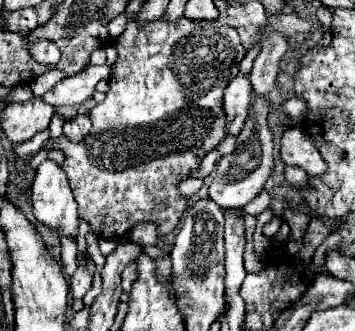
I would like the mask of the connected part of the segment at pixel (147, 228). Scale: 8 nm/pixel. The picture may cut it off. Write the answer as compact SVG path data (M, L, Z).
M145 221L135 225L135 229L131 229L131 239L141 243L141 245L155 245L159 239L159 231L157 231L157 223L153 221Z

